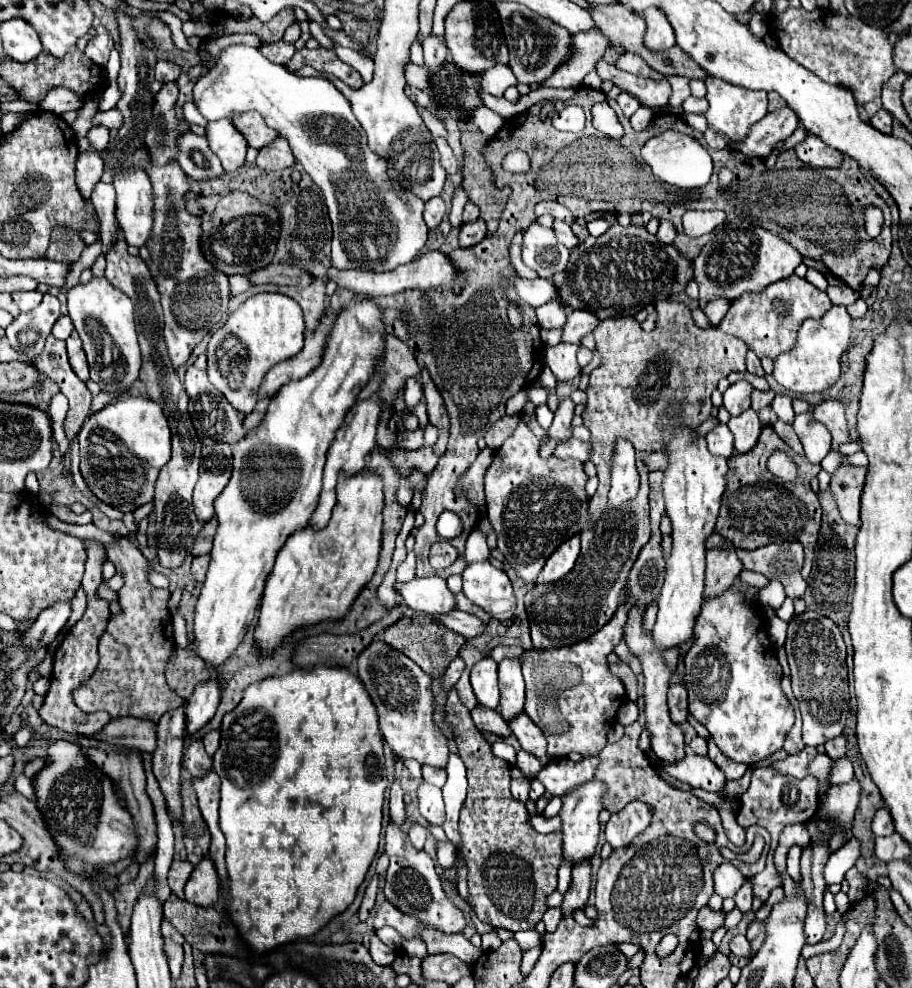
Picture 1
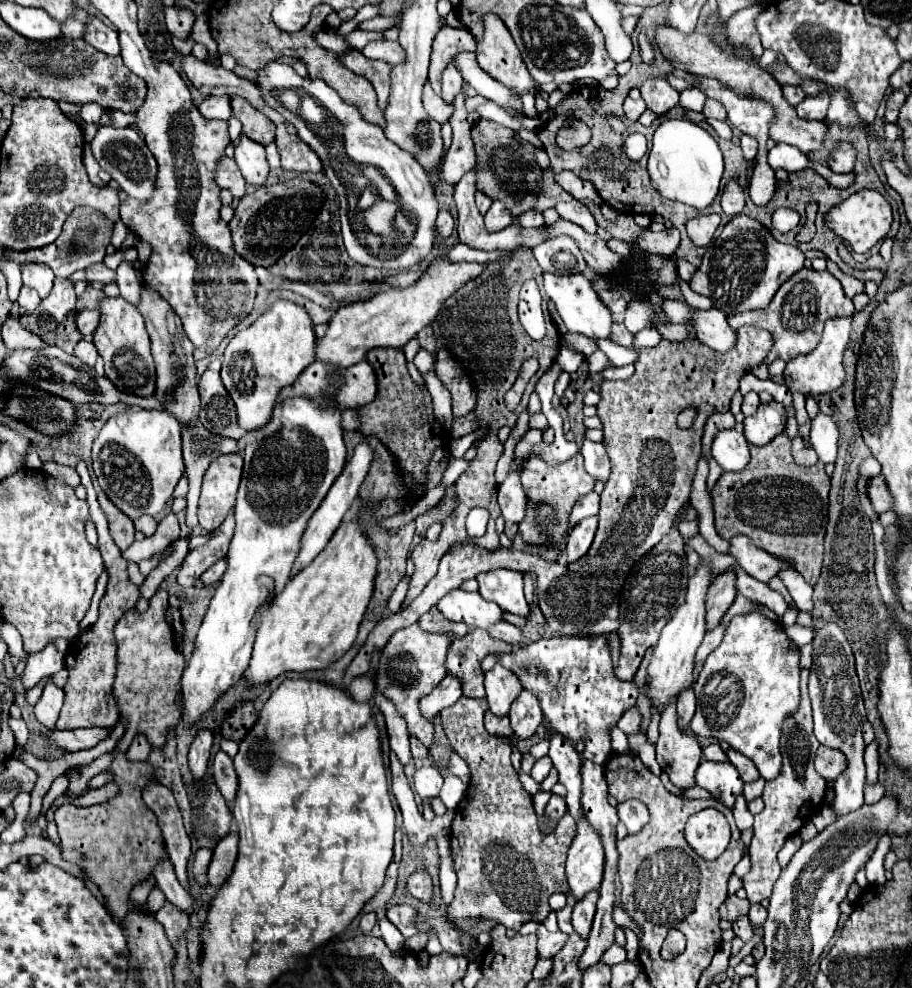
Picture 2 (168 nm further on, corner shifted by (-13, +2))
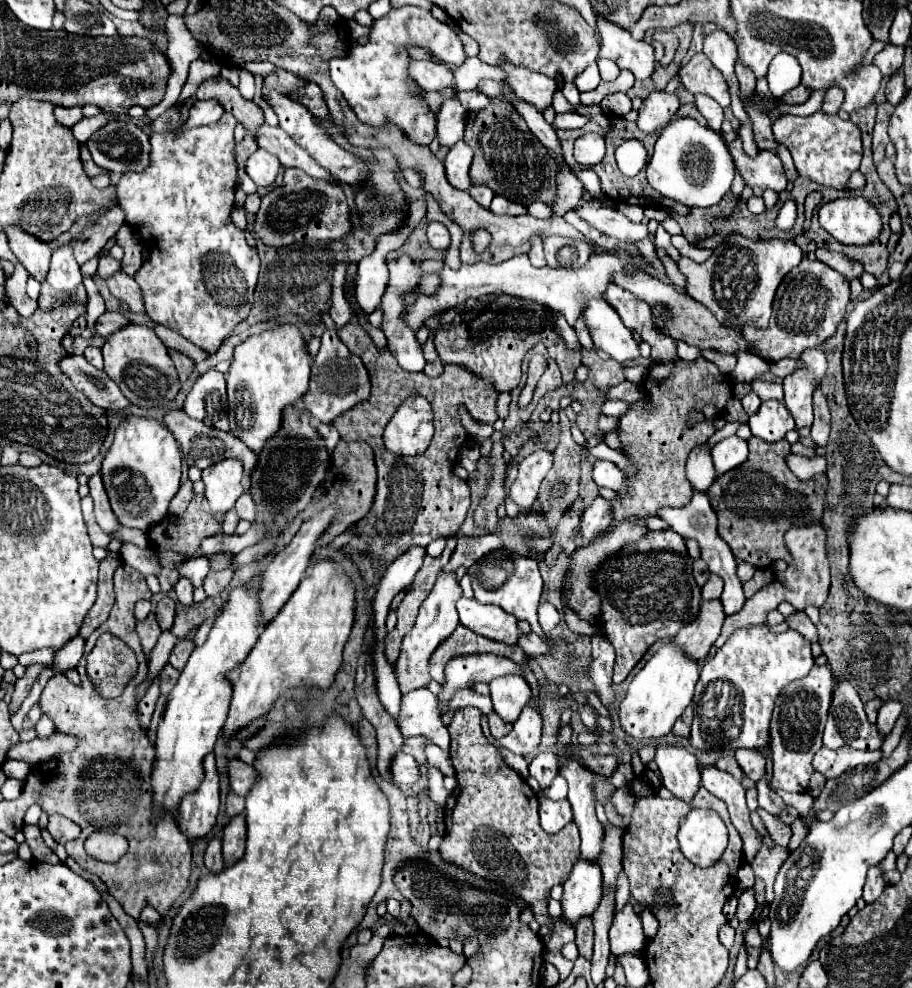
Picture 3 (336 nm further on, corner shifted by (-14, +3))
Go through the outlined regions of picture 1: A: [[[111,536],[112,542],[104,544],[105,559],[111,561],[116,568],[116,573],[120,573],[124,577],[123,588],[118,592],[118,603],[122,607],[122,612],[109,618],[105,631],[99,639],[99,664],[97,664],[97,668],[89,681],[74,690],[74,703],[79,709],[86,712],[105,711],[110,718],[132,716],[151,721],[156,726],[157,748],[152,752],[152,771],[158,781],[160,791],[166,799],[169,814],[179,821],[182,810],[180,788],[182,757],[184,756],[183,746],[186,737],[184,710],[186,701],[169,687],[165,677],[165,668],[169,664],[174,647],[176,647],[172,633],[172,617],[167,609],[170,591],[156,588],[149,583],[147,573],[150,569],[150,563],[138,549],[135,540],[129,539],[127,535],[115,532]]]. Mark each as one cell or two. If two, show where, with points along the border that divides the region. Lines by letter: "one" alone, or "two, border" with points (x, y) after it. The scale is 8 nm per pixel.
A: two, border (183, 708), (180, 707), (165, 712), (155, 725)

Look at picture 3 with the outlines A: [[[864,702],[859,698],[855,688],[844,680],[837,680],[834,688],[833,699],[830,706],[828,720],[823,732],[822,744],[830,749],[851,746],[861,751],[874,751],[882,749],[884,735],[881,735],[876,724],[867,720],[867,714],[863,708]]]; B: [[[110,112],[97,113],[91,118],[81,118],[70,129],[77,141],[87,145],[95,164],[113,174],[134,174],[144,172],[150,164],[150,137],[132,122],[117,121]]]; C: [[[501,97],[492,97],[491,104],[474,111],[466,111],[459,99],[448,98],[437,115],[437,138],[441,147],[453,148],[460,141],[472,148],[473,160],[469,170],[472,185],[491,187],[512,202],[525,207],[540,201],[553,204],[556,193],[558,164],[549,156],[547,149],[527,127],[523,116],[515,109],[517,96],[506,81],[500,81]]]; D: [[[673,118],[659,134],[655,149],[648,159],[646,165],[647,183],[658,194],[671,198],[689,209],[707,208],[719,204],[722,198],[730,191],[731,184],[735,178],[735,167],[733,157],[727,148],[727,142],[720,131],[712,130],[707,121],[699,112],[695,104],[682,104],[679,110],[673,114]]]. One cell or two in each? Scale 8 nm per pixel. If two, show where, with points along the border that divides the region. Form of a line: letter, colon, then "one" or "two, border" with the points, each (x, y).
A: one
B: two, border (116, 120), (108, 121), (99, 127), (83, 143)
C: two, border (466, 111), (463, 130), (464, 140)
D: two, border (669, 124), (677, 117), (689, 116), (709, 128)

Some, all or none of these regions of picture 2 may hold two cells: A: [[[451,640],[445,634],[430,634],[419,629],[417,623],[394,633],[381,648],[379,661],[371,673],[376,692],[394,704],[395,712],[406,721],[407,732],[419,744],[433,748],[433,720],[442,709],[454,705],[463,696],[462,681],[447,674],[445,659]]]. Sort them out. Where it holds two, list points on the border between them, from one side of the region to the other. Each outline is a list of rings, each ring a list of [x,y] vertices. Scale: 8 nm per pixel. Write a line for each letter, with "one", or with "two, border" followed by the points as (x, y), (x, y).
A: two, border (446, 673), (437, 685), (420, 701), (420, 711), (432, 720)

